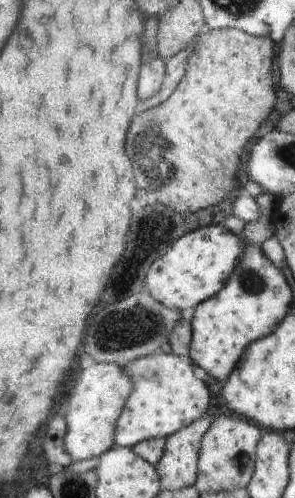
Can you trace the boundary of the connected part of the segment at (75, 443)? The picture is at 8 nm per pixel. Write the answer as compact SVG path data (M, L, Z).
M102 363L82 370L70 402L64 402L62 412L67 426L64 446L74 462L94 458L114 446L116 423L133 389L133 380L123 368Z

